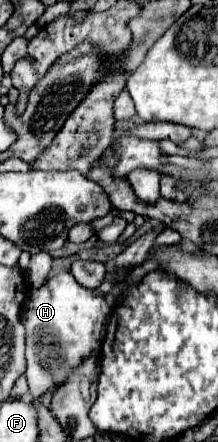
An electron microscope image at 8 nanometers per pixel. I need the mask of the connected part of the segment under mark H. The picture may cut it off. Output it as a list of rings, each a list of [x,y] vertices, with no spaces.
[[[59,272],[41,288],[29,292],[23,304],[23,326],[27,332],[25,376],[29,382],[29,392],[35,400],[57,390],[57,386],[67,380],[67,374],[71,370],[75,370],[87,356],[101,348],[107,328],[107,314],[109,306],[105,302],[105,296],[77,284],[71,272]]]

